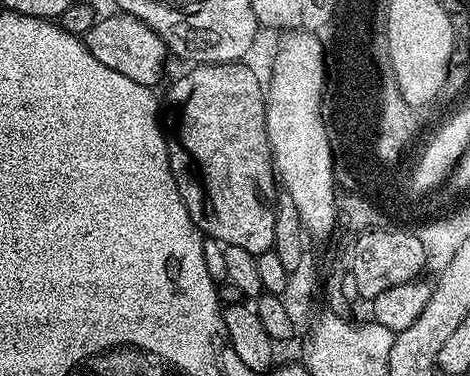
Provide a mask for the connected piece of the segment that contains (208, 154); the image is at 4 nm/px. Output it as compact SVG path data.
M219 62L217 64L194 64L190 73L185 73L169 89L169 106L163 109L163 132L165 146L169 152L169 166L173 172L175 183L179 187L179 195L195 223L206 238L221 242L222 246L234 245L243 247L243 251L251 251L254 255L270 252L275 239L275 202L279 196L278 186L275 184L275 170L273 167L273 152L269 150L269 136L265 130L264 109L262 100L258 96L258 87L239 63Z

